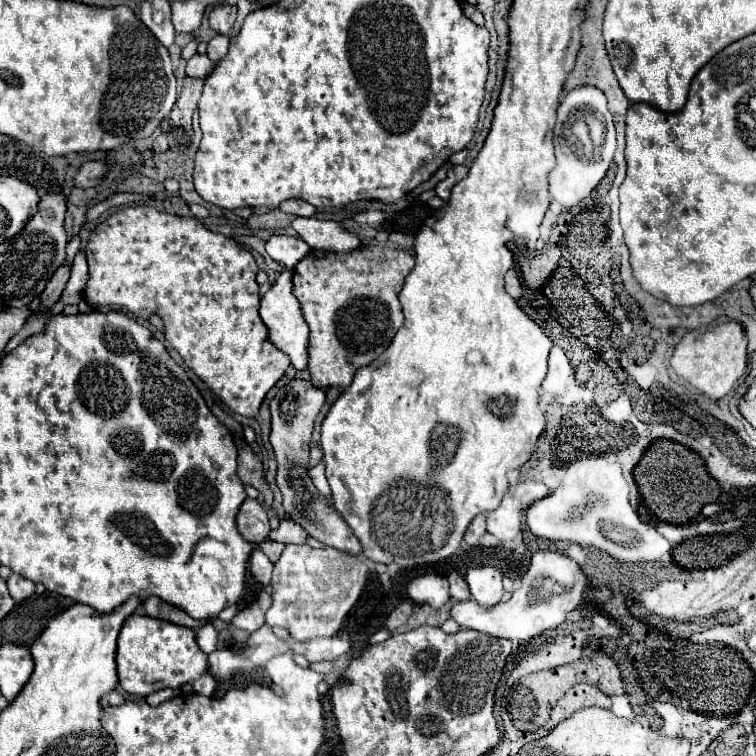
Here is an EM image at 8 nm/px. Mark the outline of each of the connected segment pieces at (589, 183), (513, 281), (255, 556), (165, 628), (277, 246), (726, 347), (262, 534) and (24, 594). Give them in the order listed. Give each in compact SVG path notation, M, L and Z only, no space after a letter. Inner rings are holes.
M579 86L568 92L557 108L553 133L556 166L549 172L549 192L561 206L575 206L579 200L591 196L591 192L599 186L599 182L605 176L616 177L617 165L614 161L617 149L616 129L613 114L607 110L607 98L599 88Z
M513 268L505 274L505 288L507 288L507 294L509 294L511 298L515 298L515 300L519 300L519 298L523 296L523 292L521 292L521 282L519 282L519 278L517 278L517 274L515 274Z
M255 548L251 558L249 558L249 572L261 582L261 584L269 584L271 582L271 572L273 572L273 564L269 562L269 558Z
M131 614L117 638L117 676L125 692L149 696L161 688L179 690L207 670L207 654L197 646L195 632L185 626Z
M271 236L267 240L267 254L287 268L295 268L297 262L307 256L309 250L311 248L301 238L293 236Z
M735 320L715 324L713 328L701 332L695 330L687 334L675 348L671 356L671 366L677 376L687 380L699 392L707 394L711 400L719 400L733 390L733 384L747 370L747 336Z
M247 498L237 514L237 526L245 540L251 544L261 544L269 534L269 518L257 500Z
M17 574L9 576L7 586L9 586L9 594L13 596L15 602L21 602L21 600L29 598L35 592L35 584L31 580L27 580L27 578L19 578Z

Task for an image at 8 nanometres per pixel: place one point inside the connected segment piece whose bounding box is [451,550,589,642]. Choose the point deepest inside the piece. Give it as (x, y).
(554, 585)

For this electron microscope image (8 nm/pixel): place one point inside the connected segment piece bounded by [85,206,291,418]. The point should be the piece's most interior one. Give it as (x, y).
(202, 285)

